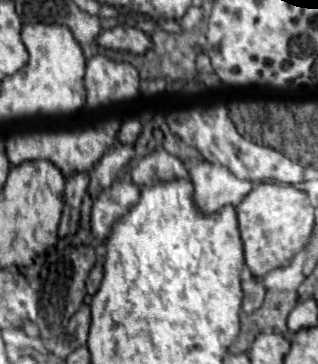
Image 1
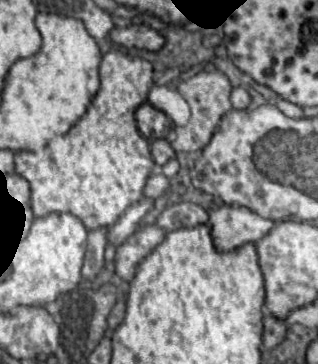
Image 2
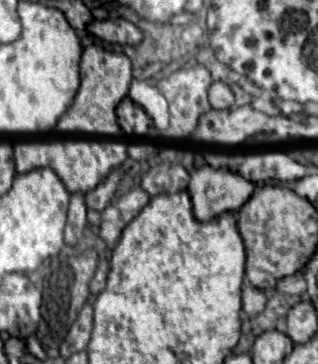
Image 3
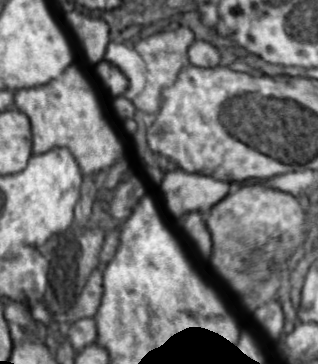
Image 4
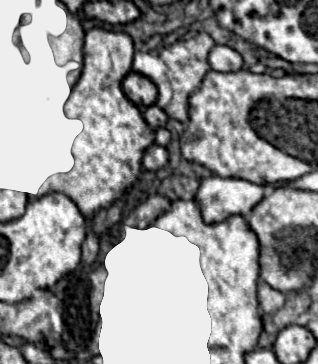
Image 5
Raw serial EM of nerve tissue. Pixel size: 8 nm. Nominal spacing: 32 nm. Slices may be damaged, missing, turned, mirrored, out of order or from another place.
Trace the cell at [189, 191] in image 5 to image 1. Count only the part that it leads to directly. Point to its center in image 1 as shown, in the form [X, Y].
[157, 165]

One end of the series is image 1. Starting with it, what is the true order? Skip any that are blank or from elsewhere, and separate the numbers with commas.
1, 2, 3, 4, 5

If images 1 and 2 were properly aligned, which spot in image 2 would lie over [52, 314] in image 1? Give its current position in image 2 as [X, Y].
[72, 345]

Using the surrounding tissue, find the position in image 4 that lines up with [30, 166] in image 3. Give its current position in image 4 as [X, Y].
[47, 145]

